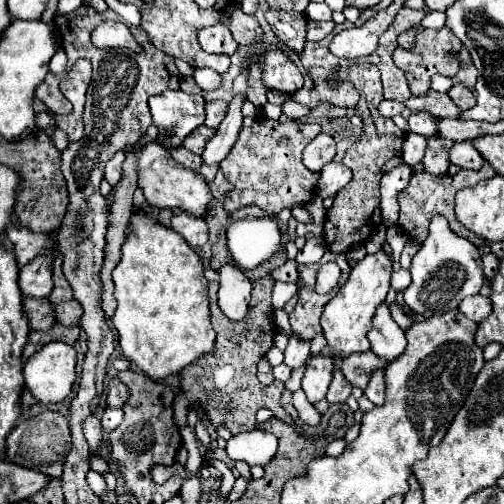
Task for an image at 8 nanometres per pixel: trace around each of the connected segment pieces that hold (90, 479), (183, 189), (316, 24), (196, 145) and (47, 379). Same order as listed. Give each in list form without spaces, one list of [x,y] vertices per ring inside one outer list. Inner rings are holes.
[[[89,471],[87,473],[87,483],[91,487],[91,491],[97,495],[97,497],[103,497],[107,493],[107,483],[103,479],[103,475],[99,475],[97,471]]]
[[[157,141],[147,143],[137,149],[137,145],[127,145],[123,153],[137,153],[137,187],[143,189],[143,195],[149,205],[155,207],[169,207],[169,209],[183,209],[187,213],[193,213],[197,217],[207,217],[209,211],[209,201],[211,201],[211,191],[203,179],[201,173],[195,173],[187,167],[179,167],[169,155],[169,151],[159,145]]]
[[[307,21],[307,41],[321,41],[333,31],[333,21]]]
[[[197,127],[191,135],[187,135],[187,139],[183,141],[183,147],[189,149],[191,153],[195,153],[195,155],[201,155],[205,143],[207,143],[213,135],[215,135],[215,129],[209,129],[209,127]]]
[[[47,343],[25,361],[23,379],[39,405],[59,403],[71,391],[77,379],[75,349],[65,343]]]

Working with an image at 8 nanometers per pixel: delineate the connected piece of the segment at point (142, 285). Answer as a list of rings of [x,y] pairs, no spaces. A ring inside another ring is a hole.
[[[135,209],[131,213],[129,227],[131,233],[121,247],[121,261],[113,269],[115,299],[119,303],[113,315],[113,325],[119,331],[121,351],[127,361],[135,363],[143,373],[157,381],[167,375],[177,375],[197,357],[207,355],[215,343],[215,331],[209,321],[207,279],[203,275],[201,259],[177,231],[159,225],[141,209]]]

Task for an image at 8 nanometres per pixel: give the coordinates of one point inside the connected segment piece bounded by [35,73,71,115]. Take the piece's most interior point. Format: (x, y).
(48, 92)

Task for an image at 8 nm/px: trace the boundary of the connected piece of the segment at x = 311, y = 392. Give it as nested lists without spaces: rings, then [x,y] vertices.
[[[311,355],[305,365],[303,391],[311,403],[321,401],[329,389],[335,361],[329,355]]]

